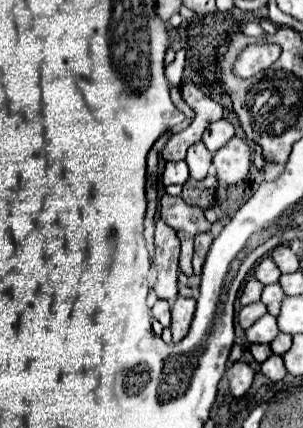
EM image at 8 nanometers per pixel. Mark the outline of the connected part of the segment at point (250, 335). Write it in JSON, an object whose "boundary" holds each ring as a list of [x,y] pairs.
{"boundary":[[[264,314],[258,322],[254,322],[248,330],[246,330],[246,338],[250,344],[254,342],[262,342],[262,344],[270,344],[278,334],[278,326],[276,326],[276,318],[272,314]]]}

